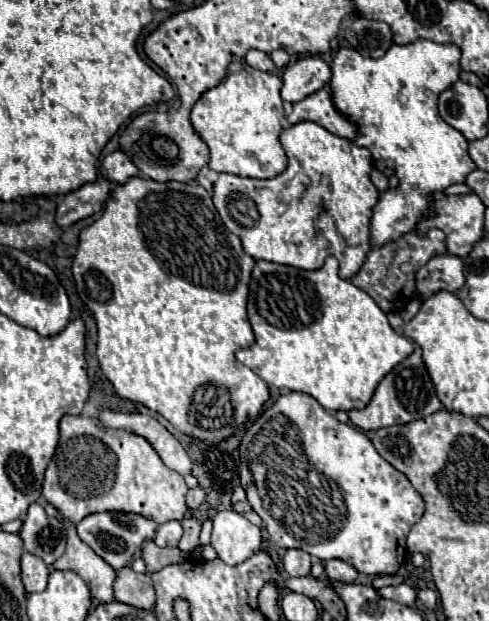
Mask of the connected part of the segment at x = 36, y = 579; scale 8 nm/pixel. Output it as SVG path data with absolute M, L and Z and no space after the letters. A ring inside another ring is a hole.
M24 552L20 558L20 568L22 568L22 584L28 594L42 592L46 588L48 566L38 556Z

